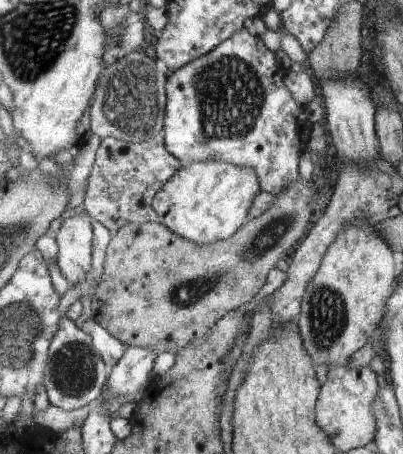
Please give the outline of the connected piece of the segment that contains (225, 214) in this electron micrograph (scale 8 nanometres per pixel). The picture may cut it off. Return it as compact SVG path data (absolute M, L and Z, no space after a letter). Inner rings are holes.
M209 160L183 165L157 192L153 208L161 223L189 241L227 241L250 221L253 202L261 191L255 168Z

